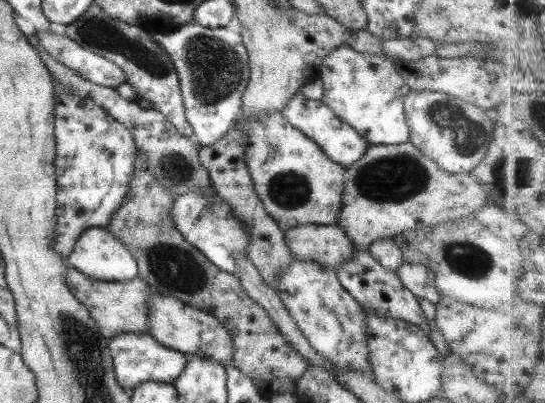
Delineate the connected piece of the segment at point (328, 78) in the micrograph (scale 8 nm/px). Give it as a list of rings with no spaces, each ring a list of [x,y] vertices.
[[[344,44],[324,57],[316,76],[321,79],[323,85],[321,102],[326,104],[340,121],[355,129],[368,145],[398,145],[409,141],[410,131],[403,114],[404,96],[409,89],[395,65],[392,65],[390,58],[379,57],[379,55],[361,55]]]

